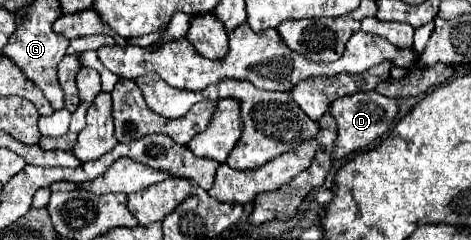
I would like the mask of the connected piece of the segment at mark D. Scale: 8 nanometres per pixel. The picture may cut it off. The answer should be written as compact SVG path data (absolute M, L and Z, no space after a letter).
M366 91L366 93L354 93L348 97L336 99L330 105L330 111L338 123L338 139L336 139L336 147L332 151L332 157L344 159L356 151L362 151L374 139L378 139L382 133L388 131L390 123L394 121L394 117L398 113L398 103L396 103L396 99L388 99L388 97L378 95L374 91Z

